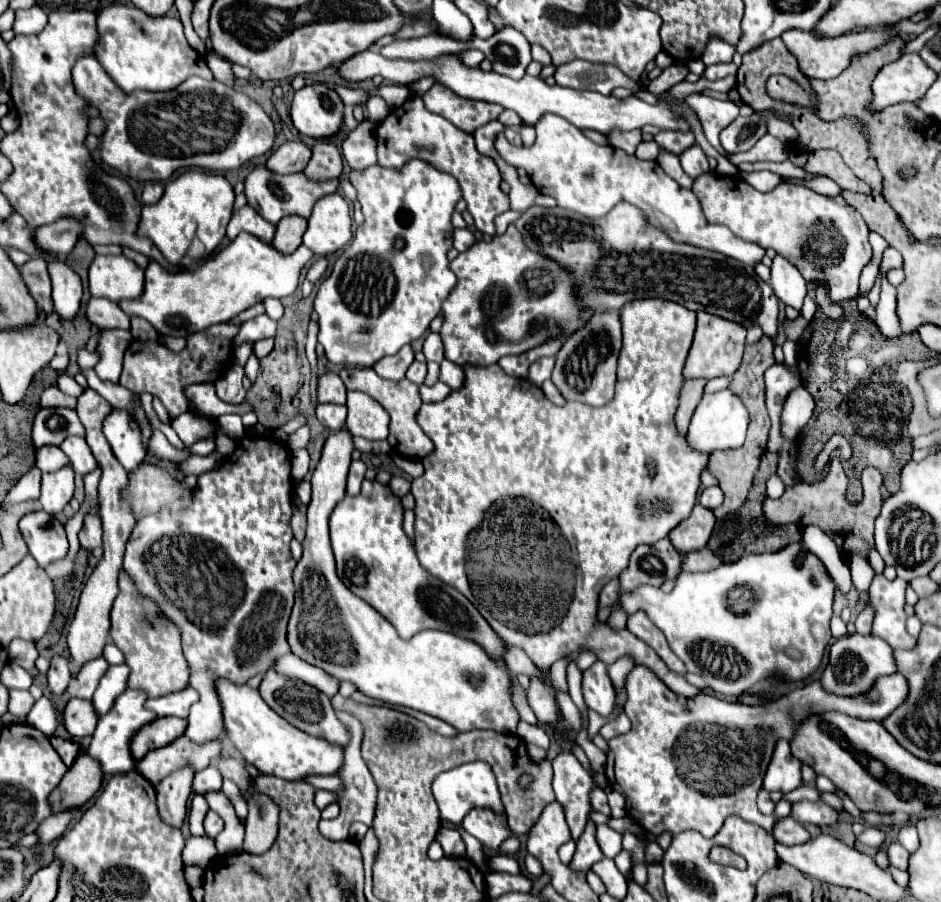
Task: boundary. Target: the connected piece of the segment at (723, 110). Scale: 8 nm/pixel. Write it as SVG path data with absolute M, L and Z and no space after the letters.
M691 93L683 99L699 117L709 143L724 157L728 153L721 147L719 135L729 123L739 117L739 107L731 101L721 101L703 93Z

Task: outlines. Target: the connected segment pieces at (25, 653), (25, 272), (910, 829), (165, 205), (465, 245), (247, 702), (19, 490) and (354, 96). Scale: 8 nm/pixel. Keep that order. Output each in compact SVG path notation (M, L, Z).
M15 641L9 647L9 657L13 659L13 663L19 663L23 669L29 671L35 665L39 653L31 641Z
M31 259L21 267L21 275L33 299L39 301L47 313L51 313L53 301L51 301L51 279L47 271L47 263L43 263L43 259Z
M905 825L899 831L899 843L907 849L907 851L915 851L919 847L919 837L917 837L917 829L915 825Z
M187 171L165 185L165 193L155 205L145 205L139 221L139 235L147 235L165 259L179 267L191 265L191 241L193 263L207 259L225 237L225 227L233 215L235 191L223 177L207 171Z
M455 228L453 231L453 247L459 252L466 251L475 242L474 235L468 229Z
M219 681L219 697L223 703L223 721L229 741L239 749L243 759L251 763L259 773L273 775L285 781L303 781L311 775L337 775L343 767L343 745L317 739L299 731L285 719L281 719L249 685L237 687L231 681Z
M37 467L29 469L29 471L19 479L19 483L9 491L9 495L7 495L5 503L1 505L1 509L7 507L7 505L11 505L11 503L19 503L19 501L27 501L27 499L39 499L41 475L42 473Z
M337 85L335 91L341 95L343 103L347 103L347 105L355 105L357 101L361 101L361 103L365 101L365 99L363 99L363 95L365 95L363 89L345 89L343 85Z

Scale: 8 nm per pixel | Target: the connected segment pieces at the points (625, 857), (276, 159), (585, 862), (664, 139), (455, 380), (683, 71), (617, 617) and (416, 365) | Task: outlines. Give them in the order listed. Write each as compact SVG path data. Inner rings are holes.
M622 849L621 852L615 857L614 862L619 869L619 871L628 879L632 879L632 862L631 855L625 849Z
M287 141L281 145L267 161L267 167L275 173L297 173L307 167L311 159L311 147L297 141Z
M587 821L583 835L577 841L577 849L575 849L575 855L569 863L569 869L587 873L591 869L591 865L601 859L603 859L603 853L599 851L599 845L595 843L595 825L591 821Z
M662 131L659 135L655 135L655 141L663 149L667 149L675 155L681 155L685 149L695 143L695 136L691 131Z
M443 361L443 363L441 363L441 377L439 377L439 379L441 379L443 383L447 383L453 391L457 391L457 389L463 387L465 374L461 366L451 361Z
M671 65L671 67L663 69L663 73L647 85L647 91L649 93L655 93L655 95L657 93L663 93L663 91L671 89L673 85L681 83L687 77L687 73L689 73L687 67L675 67L675 65Z
M623 609L613 611L607 623L609 623L609 627L613 627L613 629L623 629L625 623L627 623L627 611L623 611Z
M413 361L413 365L407 371L407 379L413 381L413 383L417 383L417 385L421 385L423 379L425 379L425 375L427 375L427 365L419 363L419 361Z

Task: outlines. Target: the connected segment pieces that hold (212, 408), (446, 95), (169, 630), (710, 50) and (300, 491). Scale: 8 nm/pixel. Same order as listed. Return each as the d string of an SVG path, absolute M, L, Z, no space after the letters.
M211 383L187 387L187 397L191 399L191 413L195 413L199 417L221 417L225 413L243 415L243 413L254 410L254 406L247 402L243 402L241 405L229 405L229 403L221 401Z
M439 83L423 95L423 101L429 111L443 115L465 133L473 133L481 125L487 125L503 111L501 107L495 107L495 103L459 99L459 95L451 95L451 91L447 91L447 87L439 87Z
M127 571L119 573L119 595L111 609L111 641L123 651L125 663L131 667L129 689L143 689L151 697L163 697L187 687L189 667L181 651L181 629L163 615L151 597L135 587Z
M709 37L709 41L707 41L707 47L705 47L705 51L703 51L703 55L701 55L701 61L705 63L705 65L715 65L715 63L729 63L731 59L733 59L733 55L735 55L735 47L731 45L731 43L725 43L723 39L719 41L717 37Z
M303 479L299 485L296 485L295 492L299 495L301 503L307 506L311 500L311 483L309 479Z

